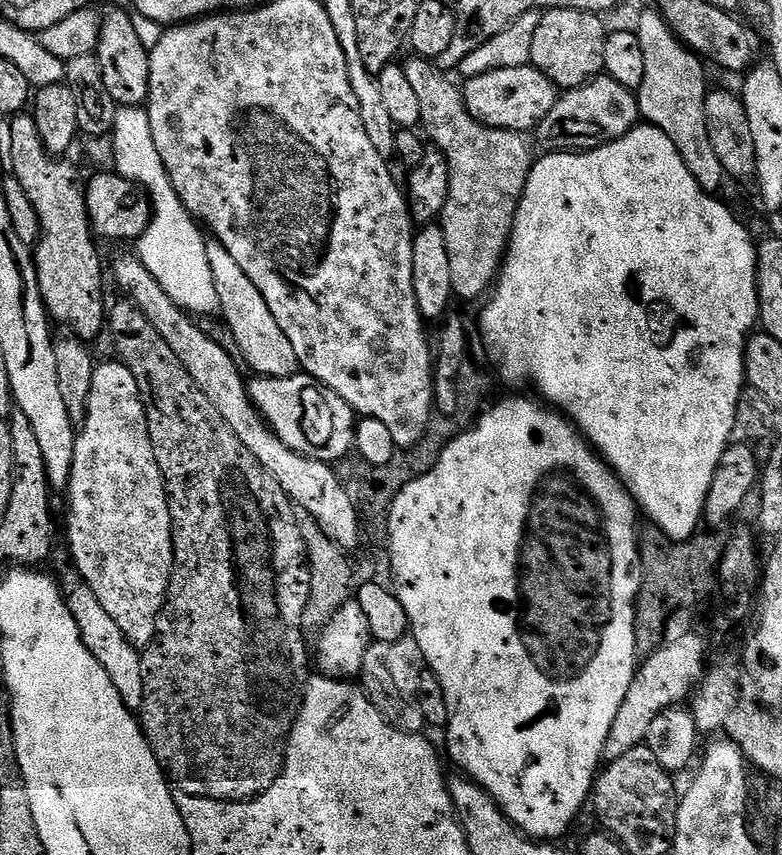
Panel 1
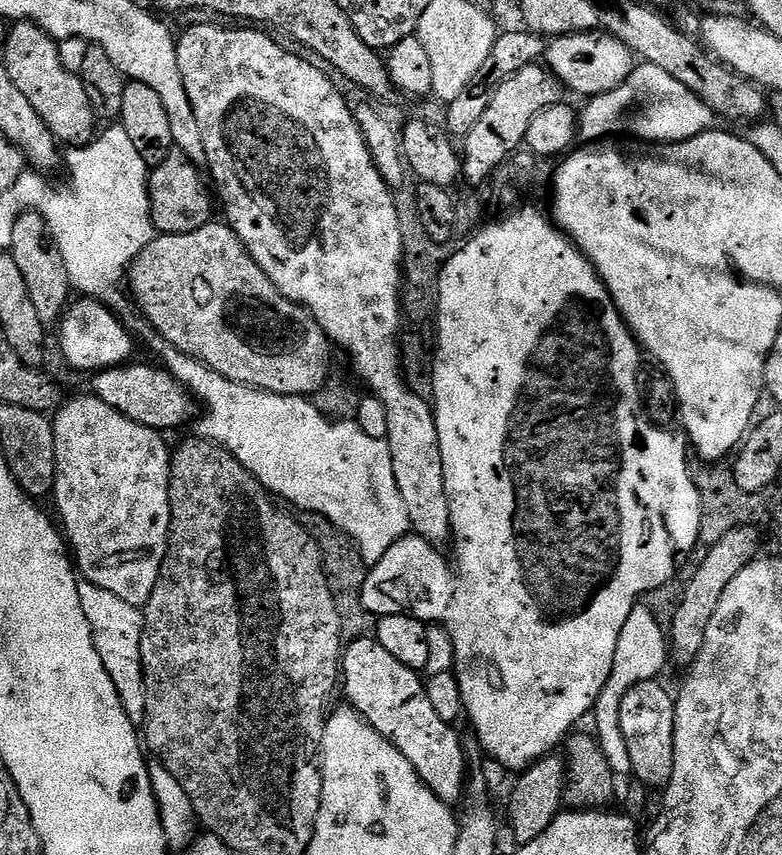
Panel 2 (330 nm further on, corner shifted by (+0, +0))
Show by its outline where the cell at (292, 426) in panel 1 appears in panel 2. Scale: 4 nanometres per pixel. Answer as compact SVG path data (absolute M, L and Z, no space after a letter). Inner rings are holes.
M129 362L118 368L103 368L95 373L91 377L91 395L147 428L165 430L182 427L192 412L193 397L163 367L151 368L148 364L136 363Z

